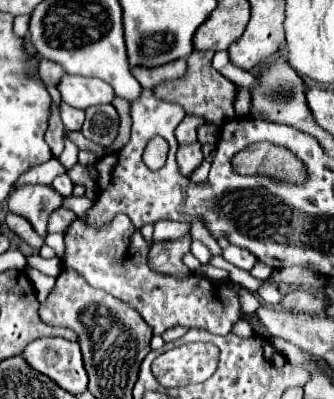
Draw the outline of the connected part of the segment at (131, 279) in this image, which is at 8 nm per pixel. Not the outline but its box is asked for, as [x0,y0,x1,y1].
[63,197,239,335]

